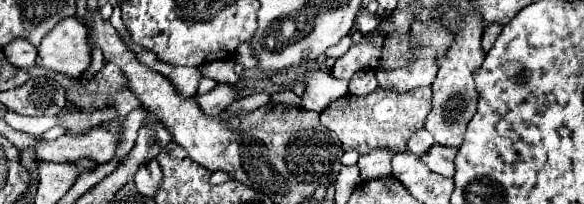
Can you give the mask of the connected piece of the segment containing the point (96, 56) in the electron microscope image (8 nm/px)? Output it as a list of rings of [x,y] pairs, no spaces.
[[[96,47],[92,51],[91,64],[85,72],[83,83],[87,83],[89,80],[91,80],[94,75],[101,69],[103,63],[104,57],[102,51],[99,47]]]

